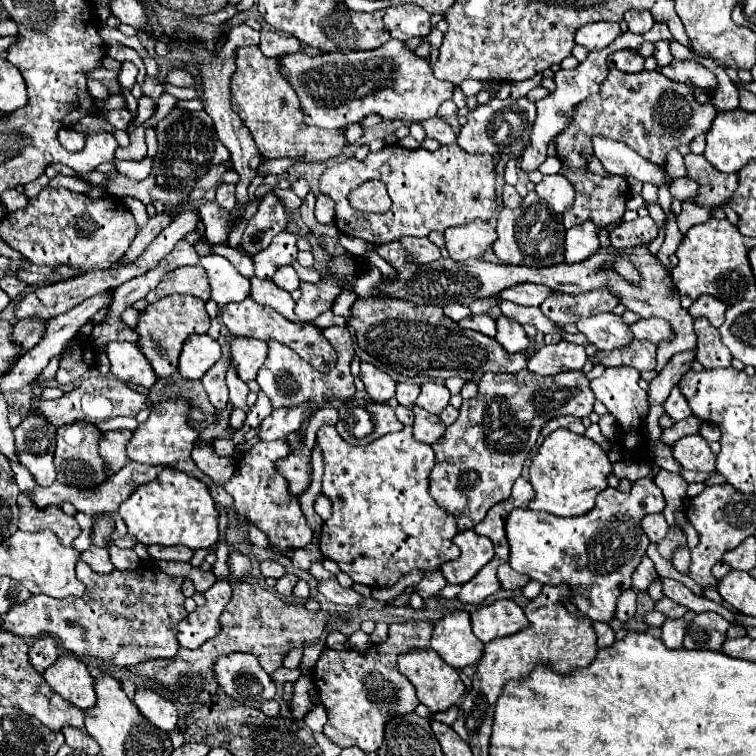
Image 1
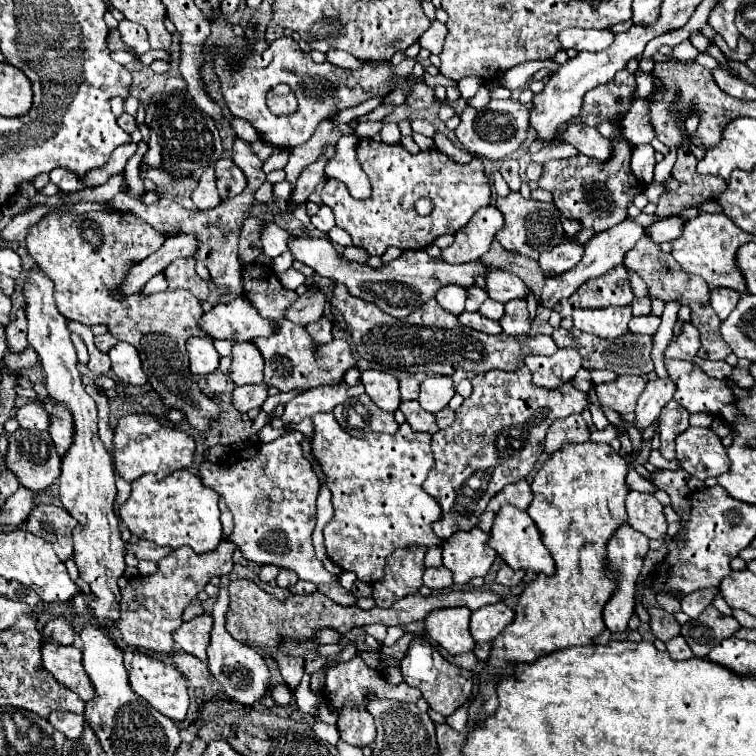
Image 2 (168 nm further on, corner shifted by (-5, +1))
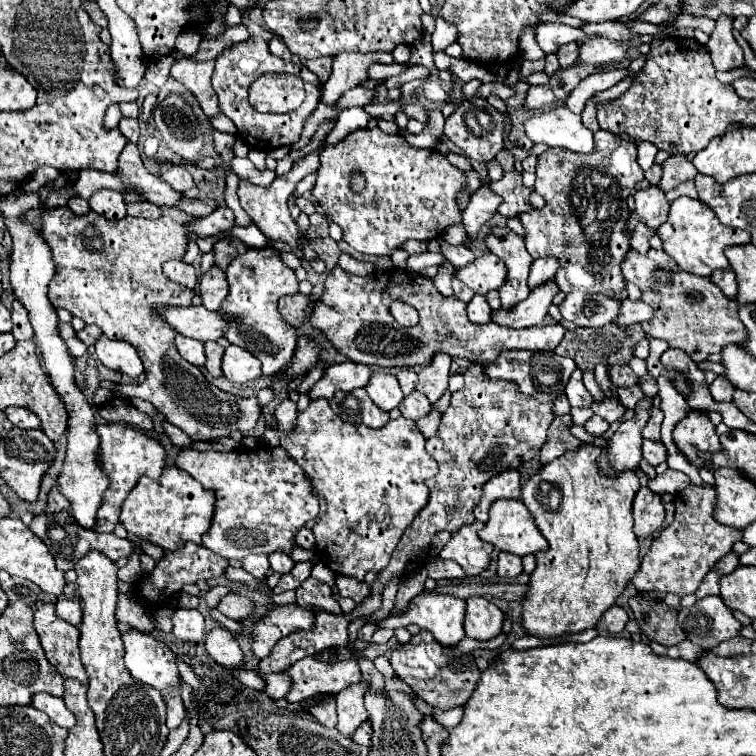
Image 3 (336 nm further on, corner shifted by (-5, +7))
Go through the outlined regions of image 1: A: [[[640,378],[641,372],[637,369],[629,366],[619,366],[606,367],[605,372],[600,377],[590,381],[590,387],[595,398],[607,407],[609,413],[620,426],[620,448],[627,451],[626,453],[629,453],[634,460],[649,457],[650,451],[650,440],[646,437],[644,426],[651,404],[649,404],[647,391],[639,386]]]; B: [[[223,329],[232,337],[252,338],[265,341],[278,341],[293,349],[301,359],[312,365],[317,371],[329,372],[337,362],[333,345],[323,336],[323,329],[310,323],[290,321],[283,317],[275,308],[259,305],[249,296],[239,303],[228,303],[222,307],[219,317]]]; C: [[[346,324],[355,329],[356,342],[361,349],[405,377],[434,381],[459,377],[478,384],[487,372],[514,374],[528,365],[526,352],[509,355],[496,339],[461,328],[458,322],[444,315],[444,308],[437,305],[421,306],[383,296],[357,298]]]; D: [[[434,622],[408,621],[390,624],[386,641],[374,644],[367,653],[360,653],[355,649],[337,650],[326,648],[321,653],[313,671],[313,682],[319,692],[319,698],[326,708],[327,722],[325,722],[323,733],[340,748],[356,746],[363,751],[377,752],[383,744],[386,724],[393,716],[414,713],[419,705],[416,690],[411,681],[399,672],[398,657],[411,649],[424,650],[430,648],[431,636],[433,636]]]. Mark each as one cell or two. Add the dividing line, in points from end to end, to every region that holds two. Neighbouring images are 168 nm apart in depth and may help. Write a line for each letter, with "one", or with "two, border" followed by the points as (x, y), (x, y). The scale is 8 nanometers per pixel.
A: one
B: one
C: one
D: one

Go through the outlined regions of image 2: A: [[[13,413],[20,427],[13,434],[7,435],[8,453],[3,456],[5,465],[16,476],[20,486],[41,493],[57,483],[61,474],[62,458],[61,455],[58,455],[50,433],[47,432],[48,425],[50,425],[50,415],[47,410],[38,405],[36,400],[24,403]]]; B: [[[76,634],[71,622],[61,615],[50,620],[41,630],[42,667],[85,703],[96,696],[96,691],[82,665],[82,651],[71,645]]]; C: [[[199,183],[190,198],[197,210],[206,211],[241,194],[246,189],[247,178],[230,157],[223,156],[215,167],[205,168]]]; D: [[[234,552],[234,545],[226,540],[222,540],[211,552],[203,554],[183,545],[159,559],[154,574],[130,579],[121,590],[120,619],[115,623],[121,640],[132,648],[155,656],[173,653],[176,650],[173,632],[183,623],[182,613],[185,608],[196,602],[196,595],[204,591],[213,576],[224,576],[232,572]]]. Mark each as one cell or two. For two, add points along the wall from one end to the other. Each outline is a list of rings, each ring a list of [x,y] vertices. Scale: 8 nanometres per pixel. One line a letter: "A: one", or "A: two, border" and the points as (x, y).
A: two, border (20, 427), (33, 429), (46, 430)
B: two, border (43, 637), (52, 637), (63, 644), (70, 645)
C: two, border (215, 167), (214, 183), (221, 200)
D: one

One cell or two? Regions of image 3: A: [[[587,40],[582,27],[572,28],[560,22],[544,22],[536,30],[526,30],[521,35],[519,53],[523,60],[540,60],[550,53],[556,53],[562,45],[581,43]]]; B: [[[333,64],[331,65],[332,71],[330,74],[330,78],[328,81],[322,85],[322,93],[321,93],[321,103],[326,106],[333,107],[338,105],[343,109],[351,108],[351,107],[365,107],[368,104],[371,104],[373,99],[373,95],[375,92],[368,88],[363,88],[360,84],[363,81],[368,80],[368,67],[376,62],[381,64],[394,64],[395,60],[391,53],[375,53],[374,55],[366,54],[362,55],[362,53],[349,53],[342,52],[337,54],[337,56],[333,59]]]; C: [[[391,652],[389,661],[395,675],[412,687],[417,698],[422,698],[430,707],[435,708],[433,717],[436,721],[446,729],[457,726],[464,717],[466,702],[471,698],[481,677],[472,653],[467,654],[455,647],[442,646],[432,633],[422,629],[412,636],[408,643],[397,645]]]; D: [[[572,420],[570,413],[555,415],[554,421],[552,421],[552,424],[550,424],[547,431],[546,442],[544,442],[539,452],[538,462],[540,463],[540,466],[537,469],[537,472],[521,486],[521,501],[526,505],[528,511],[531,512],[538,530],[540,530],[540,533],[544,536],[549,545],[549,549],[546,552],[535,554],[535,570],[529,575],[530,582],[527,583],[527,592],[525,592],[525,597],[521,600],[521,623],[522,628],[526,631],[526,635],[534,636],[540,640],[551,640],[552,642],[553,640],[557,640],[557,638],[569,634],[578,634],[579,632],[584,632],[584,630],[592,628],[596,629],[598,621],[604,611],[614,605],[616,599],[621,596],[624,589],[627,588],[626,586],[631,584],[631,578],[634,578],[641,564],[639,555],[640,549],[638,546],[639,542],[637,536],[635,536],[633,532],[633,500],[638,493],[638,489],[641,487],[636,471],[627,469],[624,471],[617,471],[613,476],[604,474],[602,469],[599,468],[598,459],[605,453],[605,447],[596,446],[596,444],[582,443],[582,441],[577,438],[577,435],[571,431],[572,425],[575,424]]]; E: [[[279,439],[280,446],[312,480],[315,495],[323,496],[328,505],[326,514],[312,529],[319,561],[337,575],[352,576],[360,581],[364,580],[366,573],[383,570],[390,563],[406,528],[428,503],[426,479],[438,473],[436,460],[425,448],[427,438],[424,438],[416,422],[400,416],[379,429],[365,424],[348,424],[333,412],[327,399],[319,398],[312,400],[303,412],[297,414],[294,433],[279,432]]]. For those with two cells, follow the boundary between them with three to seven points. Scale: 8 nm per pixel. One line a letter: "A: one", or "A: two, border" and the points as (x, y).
A: two, border (534, 30), (535, 41), (547, 54)
B: two, border (359, 85), (348, 90), (338, 100), (337, 104)
C: two, border (464, 706), (458, 705), (447, 710), (435, 709)
D: two, border (582, 443), (572, 450), (565, 451), (548, 463), (540, 464)
E: one

